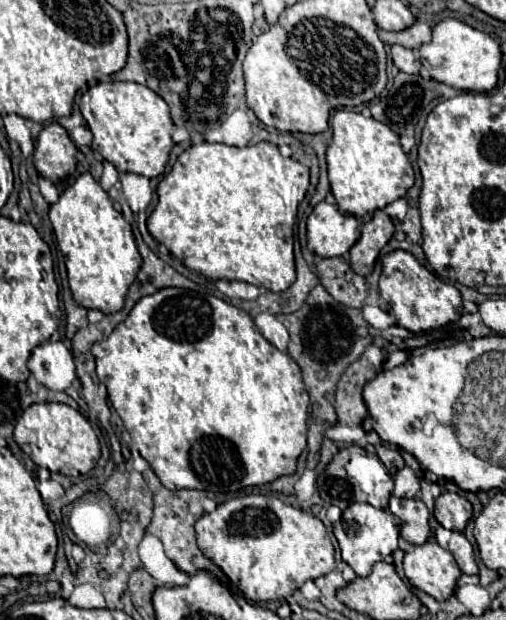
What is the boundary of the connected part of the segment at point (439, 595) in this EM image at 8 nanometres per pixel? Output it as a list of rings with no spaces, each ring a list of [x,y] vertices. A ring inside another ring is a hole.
[[[425,542],[423,546],[415,546],[411,552],[405,552],[403,566],[407,580],[437,602],[445,602],[455,594],[461,570],[453,554],[443,550],[439,544]]]

